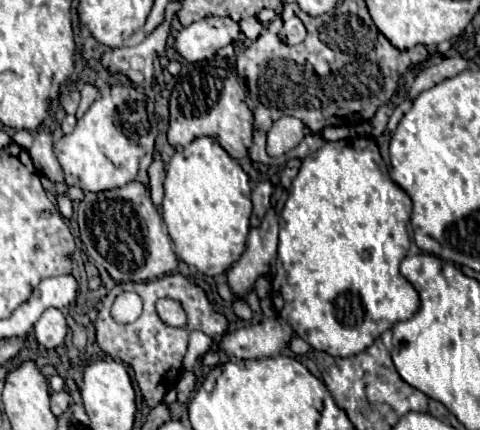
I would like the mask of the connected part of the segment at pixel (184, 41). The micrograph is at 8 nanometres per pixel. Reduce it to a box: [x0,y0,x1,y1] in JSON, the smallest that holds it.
[176,17,240,61]

